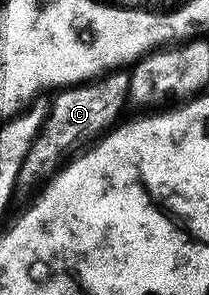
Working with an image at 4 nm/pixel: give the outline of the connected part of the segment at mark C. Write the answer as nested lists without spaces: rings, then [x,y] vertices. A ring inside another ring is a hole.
[[[115,69],[85,83],[61,88],[53,98],[49,100],[50,111],[46,114],[46,120],[42,122],[38,136],[32,141],[20,165],[17,182],[19,188],[37,188],[45,184],[63,166],[64,160],[71,154],[69,151],[77,143],[89,144],[111,130],[119,122],[118,114],[121,113],[122,106],[127,106],[130,98],[130,77],[125,70]]]

